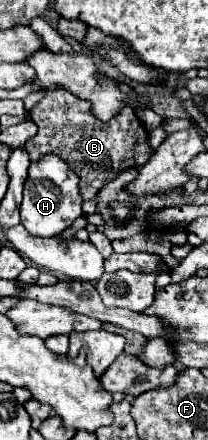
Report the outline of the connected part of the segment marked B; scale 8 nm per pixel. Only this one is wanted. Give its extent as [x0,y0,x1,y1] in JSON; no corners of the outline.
[26,88,154,200]

